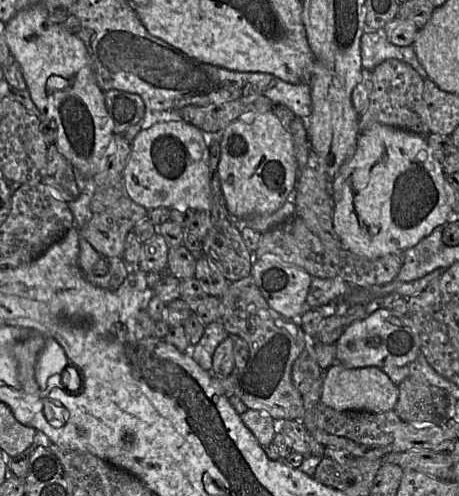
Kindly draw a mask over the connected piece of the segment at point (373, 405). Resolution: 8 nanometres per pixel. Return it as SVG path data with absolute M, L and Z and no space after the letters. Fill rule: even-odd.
M335 363L323 371L320 402L338 411L385 412L394 410L398 399L398 388L378 367L349 369Z

